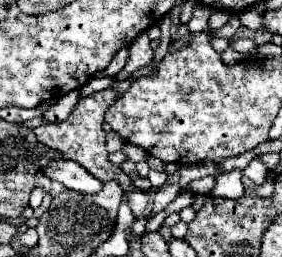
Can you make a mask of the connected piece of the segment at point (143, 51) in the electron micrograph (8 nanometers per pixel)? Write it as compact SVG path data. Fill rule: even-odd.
M143 31L143 35L137 35L137 39L131 43L131 47L129 47L129 59L127 59L125 67L117 73L115 81L121 83L121 81L129 79L137 69L151 65L151 59L153 59L153 49L149 45L147 31Z

